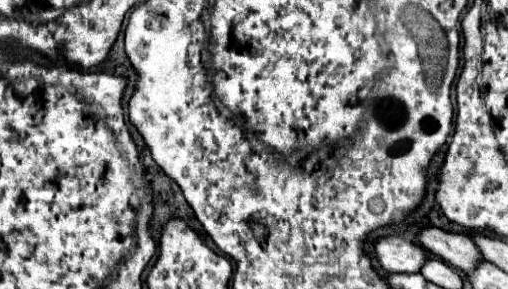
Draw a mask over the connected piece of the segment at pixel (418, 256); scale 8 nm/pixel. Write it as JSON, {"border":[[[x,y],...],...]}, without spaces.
{"border":[[[392,235],[380,239],[376,245],[376,257],[388,273],[420,273],[422,265],[428,261],[426,251],[414,241]]]}

